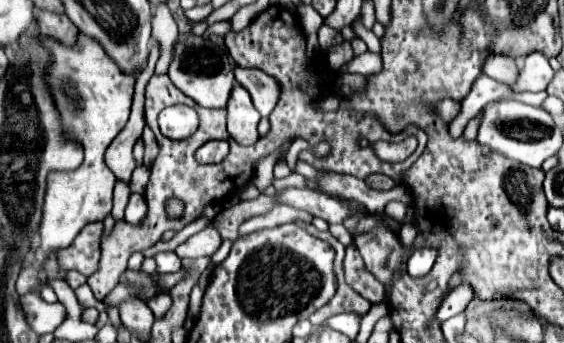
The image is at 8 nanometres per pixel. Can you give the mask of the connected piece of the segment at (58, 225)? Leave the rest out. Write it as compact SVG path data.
M78 35L78 45L68 49L60 47L60 43L52 43L52 39L44 39L44 45L50 49L54 63L48 71L48 83L52 89L52 97L56 99L56 107L74 133L74 137L84 147L84 163L76 171L64 171L52 175L48 179L48 191L44 201L44 219L40 225L40 247L36 249L36 259L32 265L24 267L16 289L20 295L38 291L38 295L56 303L58 297L50 283L40 283L40 275L44 271L44 263L50 253L66 249L80 229L94 221L104 221L112 211L112 189L116 183L114 173L104 163L104 153L114 137L124 129L130 117L130 105L134 95L134 79L128 75L120 75L120 69L104 55L104 49L86 35Z

